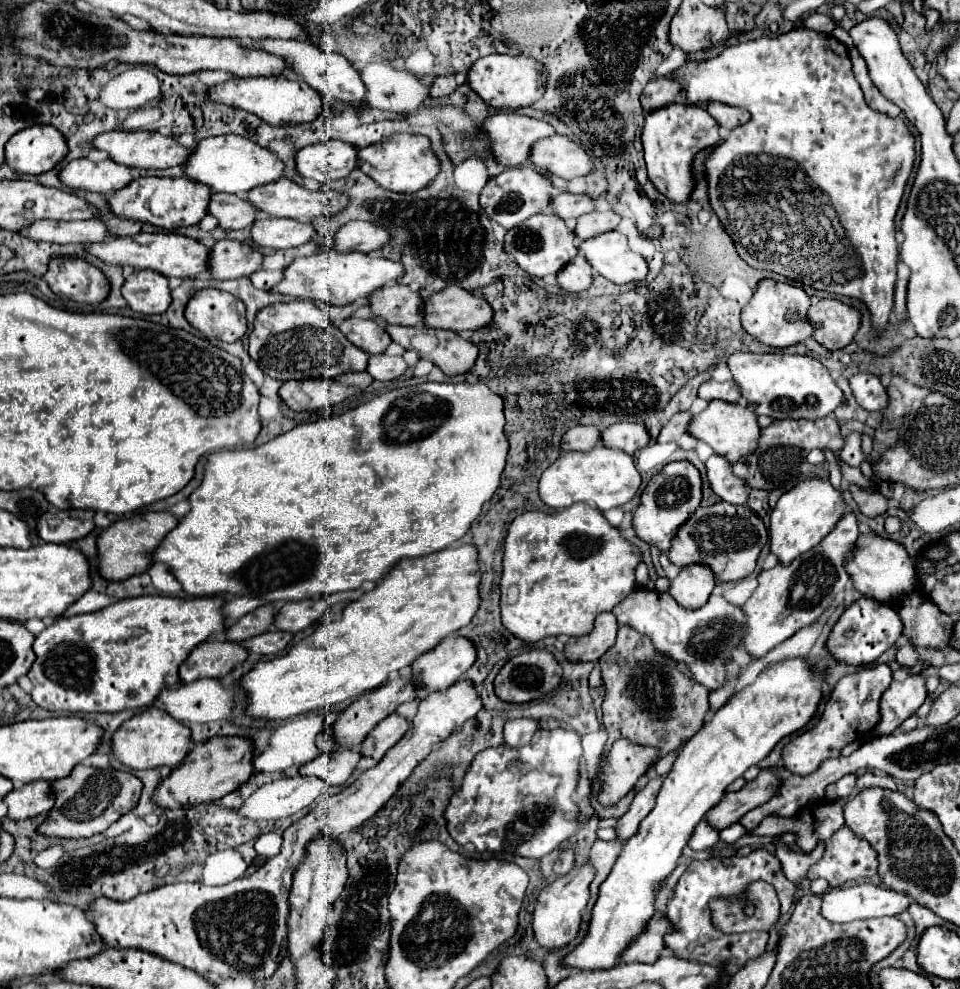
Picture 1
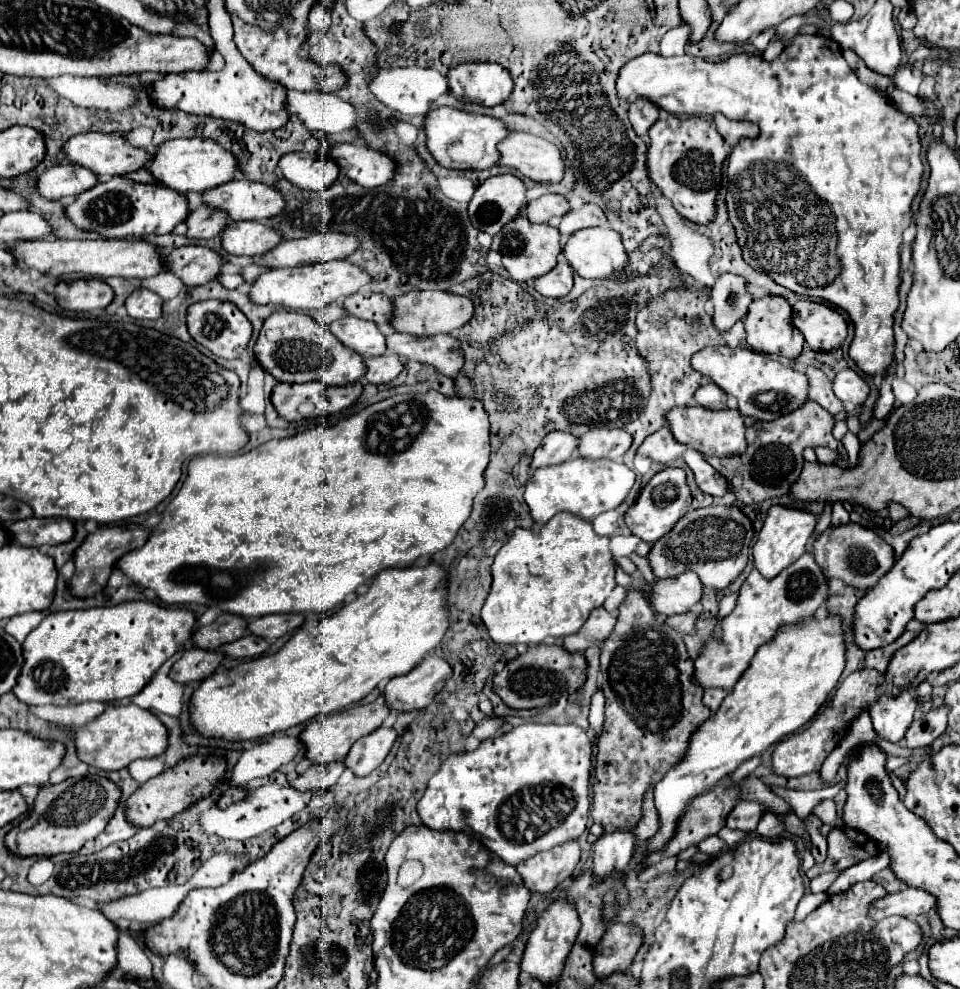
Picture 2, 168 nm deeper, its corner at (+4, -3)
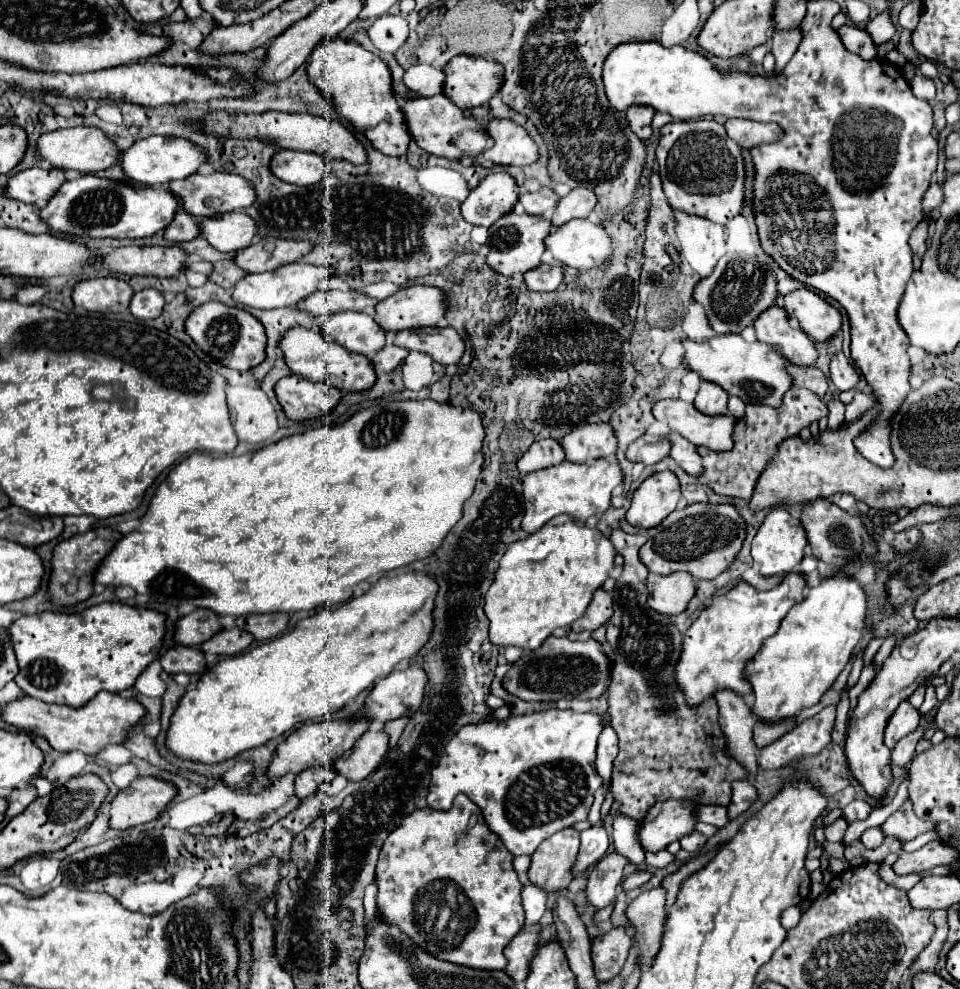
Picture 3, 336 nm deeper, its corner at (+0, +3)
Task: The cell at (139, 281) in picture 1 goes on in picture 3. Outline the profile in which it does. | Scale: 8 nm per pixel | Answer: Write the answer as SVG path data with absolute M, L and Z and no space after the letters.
M154 288L136 292L130 302L130 312L140 320L158 318L162 314L162 308L164 308L164 296Z

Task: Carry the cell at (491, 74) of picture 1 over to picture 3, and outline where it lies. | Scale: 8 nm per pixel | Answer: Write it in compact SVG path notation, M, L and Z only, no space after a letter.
M456 56L444 66L446 82L442 88L442 94L448 96L458 108L468 110L486 104L502 86L504 82L504 70L498 62L486 62L484 58L474 58L474 56Z

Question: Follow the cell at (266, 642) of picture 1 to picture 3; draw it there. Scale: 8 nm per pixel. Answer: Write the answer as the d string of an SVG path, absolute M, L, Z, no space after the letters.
M230 628L230 630L220 630L210 640L202 642L200 650L206 654L216 654L216 656L234 656L244 652L252 642L254 638L248 632L240 628Z

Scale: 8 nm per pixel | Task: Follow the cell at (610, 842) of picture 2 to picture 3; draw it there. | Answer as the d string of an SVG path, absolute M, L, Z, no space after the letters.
M608 854L606 858L598 860L598 864L588 874L588 884L584 888L586 900L596 910L612 906L616 902L618 884L624 878L624 866L630 860L620 854Z

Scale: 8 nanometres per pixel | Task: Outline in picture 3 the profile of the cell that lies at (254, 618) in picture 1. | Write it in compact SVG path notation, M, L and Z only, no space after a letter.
M194 610L186 616L182 616L176 626L174 626L174 642L176 644L182 644L182 646L200 646L204 640L210 640L210 636L214 636L218 630L222 630L220 622L218 622L218 616L210 610Z

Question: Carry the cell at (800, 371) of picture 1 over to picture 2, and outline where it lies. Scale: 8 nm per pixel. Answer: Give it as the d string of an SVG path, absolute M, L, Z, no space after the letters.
M710 346L694 354L692 368L710 376L728 396L738 400L742 416L754 416L756 420L774 420L782 414L794 412L798 406L808 402L808 376L782 364L770 356L762 356L748 348Z

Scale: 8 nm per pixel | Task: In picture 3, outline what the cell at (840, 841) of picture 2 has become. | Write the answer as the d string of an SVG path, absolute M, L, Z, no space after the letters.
M844 818L834 820L832 824L828 824L828 826L824 828L824 832L826 832L826 840L828 840L828 842L840 842L840 840L844 838L846 828L848 828L848 822L846 822Z

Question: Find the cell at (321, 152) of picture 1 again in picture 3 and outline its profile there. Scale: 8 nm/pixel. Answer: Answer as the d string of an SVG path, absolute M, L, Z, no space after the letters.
M278 150L270 160L270 172L282 182L296 186L310 186L322 182L326 176L326 162L318 154L296 152L296 150Z

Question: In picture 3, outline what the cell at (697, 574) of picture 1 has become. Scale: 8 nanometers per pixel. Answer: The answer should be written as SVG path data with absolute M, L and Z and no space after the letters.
M674 572L668 576L648 576L648 604L664 616L676 616L684 612L694 594L696 582L686 572Z

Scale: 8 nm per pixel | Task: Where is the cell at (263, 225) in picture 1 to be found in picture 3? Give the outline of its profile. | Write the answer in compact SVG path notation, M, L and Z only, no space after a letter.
M226 212L200 220L200 236L220 252L236 252L250 246L256 236L254 220L244 212Z

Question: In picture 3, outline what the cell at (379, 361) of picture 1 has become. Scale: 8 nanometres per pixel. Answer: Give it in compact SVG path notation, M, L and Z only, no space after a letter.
M384 346L382 350L378 350L372 356L372 364L376 370L384 370L384 372L392 372L396 366L400 366L404 362L404 358L408 356L406 348L400 346Z

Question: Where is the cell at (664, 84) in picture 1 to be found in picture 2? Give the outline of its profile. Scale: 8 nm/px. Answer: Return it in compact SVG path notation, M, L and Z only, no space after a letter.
M636 98L632 104L630 104L630 122L636 130L638 136L644 136L648 134L650 126L658 120L658 106L654 106L648 98Z

